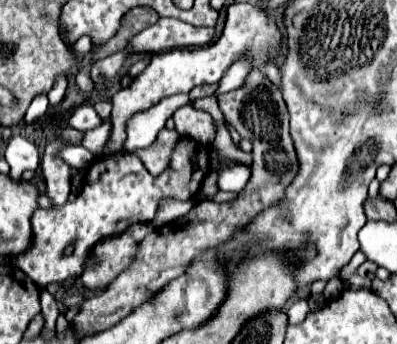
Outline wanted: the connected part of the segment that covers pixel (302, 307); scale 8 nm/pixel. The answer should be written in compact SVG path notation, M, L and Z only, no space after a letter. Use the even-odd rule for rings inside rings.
M300 297L300 299L296 299L294 303L290 303L290 305L288 305L290 323L300 323L300 321L304 321L304 317L306 317L308 311L310 311L310 307L308 307L308 299L306 299L306 297Z

